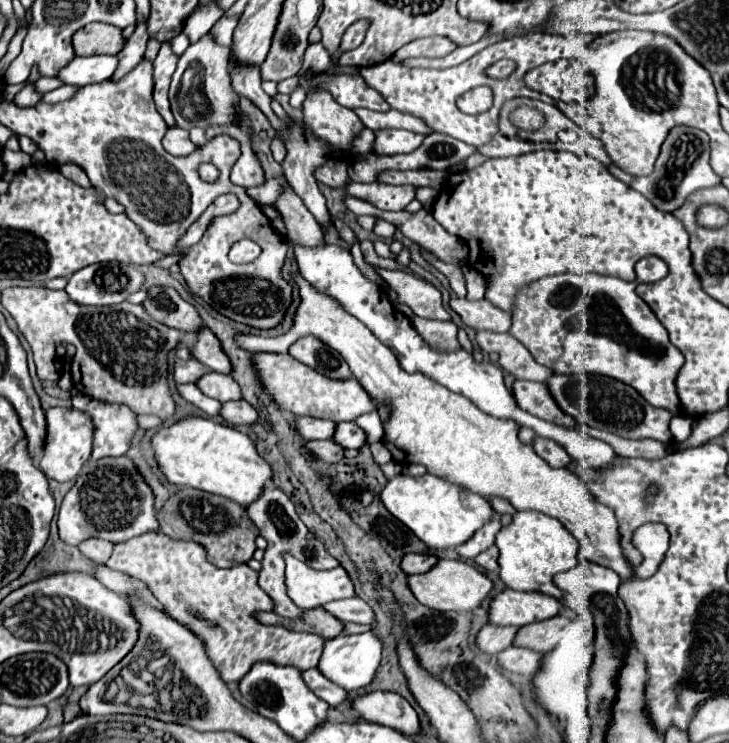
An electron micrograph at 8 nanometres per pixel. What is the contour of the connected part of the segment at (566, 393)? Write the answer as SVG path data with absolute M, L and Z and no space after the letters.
M554 374L548 382L550 396L554 396L554 402L562 412L574 416L580 424L586 424L590 428L606 428L612 434L618 434L622 438L630 440L656 440L662 444L672 442L672 434L668 430L670 424L670 412L652 408L634 388L606 376L592 376L592 374L576 374L576 376L560 376Z

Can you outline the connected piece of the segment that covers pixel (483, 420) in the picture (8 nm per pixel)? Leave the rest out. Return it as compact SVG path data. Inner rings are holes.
M300 274L294 278L300 286L302 304L296 310L292 330L280 338L236 334L234 340L238 348L250 352L288 352L290 344L302 336L314 336L322 340L348 362L354 378L370 394L376 408L386 406L392 412L384 422L382 444L390 450L396 462L422 464L428 474L480 494L486 500L504 498L516 510L536 510L560 520L564 528L570 530L580 542L582 558L612 568L622 580L634 574L638 578L650 578L656 572L658 566L646 560L636 570L626 564L620 552L620 536L614 512L600 504L574 472L548 466L530 446L522 444L518 440L520 424L484 414L468 398L450 392L422 374L406 374L394 358L394 352L376 340L362 322L350 316L332 298L318 294ZM596 552L602 552L604 560L596 560Z

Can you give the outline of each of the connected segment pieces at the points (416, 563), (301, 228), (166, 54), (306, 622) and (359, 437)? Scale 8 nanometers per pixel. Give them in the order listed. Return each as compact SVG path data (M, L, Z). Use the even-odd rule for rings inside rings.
M406 554L402 558L402 562L400 562L400 568L410 576L410 574L418 574L418 572L430 570L436 562L438 562L438 558L430 556L430 554Z
M282 184L282 192L278 194L274 206L282 214L284 226L286 226L286 236L294 244L322 244L324 242L324 232L318 228L318 222L314 216L308 212L308 208L298 200L298 196L292 192L288 184Z
M164 44L160 54L154 60L154 102L158 114L164 118L166 126L176 126L174 116L170 112L170 102L168 102L168 86L170 86L170 76L176 69L178 56L172 54L170 46Z
M316 608L316 610L302 612L300 630L302 632L316 632L324 640L328 640L328 638L334 638L342 632L342 622L336 620L334 616L330 616L324 608Z
M338 422L338 432L334 432L332 440L342 444L342 448L360 448L366 444L366 434L354 422Z

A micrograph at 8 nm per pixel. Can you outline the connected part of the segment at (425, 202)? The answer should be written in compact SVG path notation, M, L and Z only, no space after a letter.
M418 188L416 200L420 200L425 209L430 209L436 200L436 192L432 188Z

